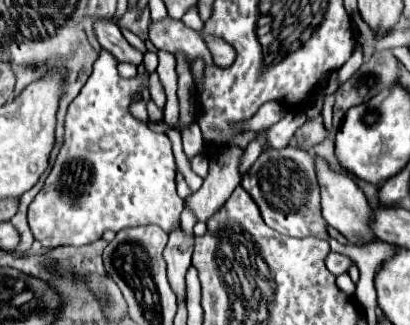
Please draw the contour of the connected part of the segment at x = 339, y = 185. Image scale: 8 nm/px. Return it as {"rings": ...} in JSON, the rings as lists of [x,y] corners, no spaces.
{"rings":[[[314,155],[314,165],[316,165],[316,175],[320,183],[320,193],[322,193],[322,217],[328,225],[338,229],[346,239],[348,237],[358,237],[366,243],[374,241],[374,235],[370,229],[366,229],[366,221],[370,221],[370,205],[360,191],[360,187],[352,181],[348,173],[336,173],[330,163],[318,155]]]}

